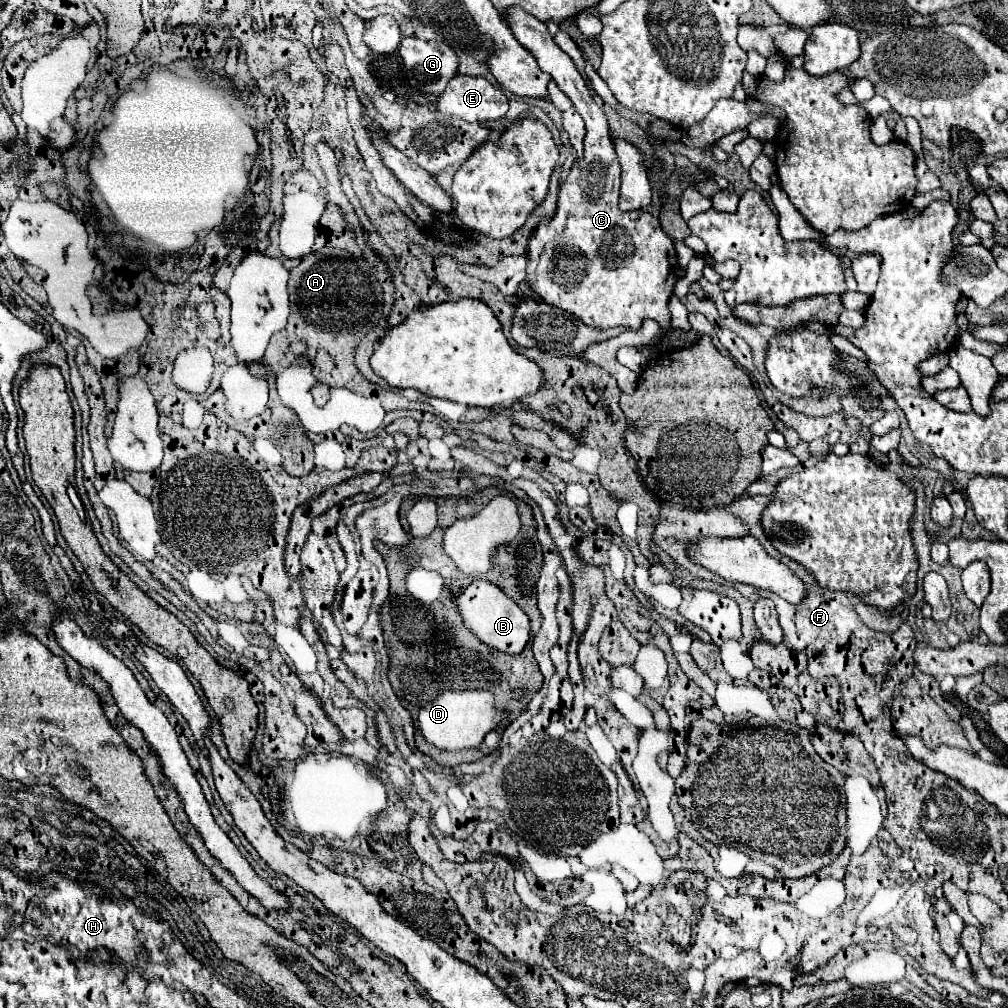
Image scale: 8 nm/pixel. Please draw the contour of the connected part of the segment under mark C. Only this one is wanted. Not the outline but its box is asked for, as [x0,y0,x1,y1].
[508,9,678,329]

